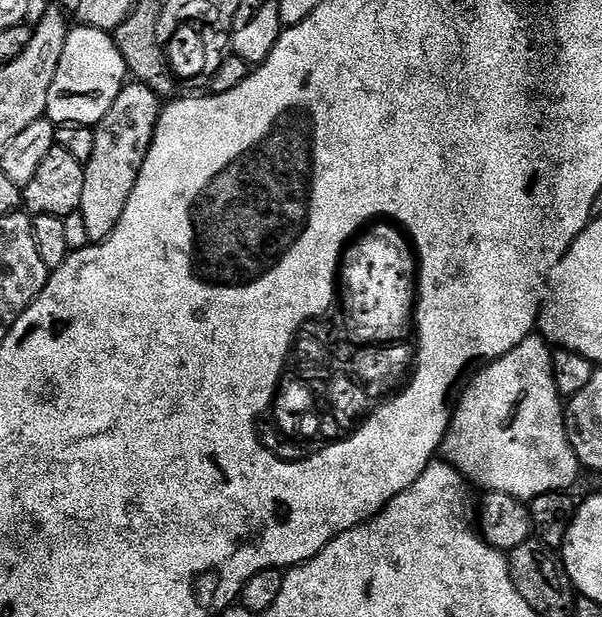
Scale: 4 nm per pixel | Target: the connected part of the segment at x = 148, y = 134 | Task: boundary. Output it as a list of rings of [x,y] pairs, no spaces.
[[[127,83],[122,86],[120,95],[116,95],[116,103],[108,107],[108,115],[100,119],[98,124],[93,126],[96,135],[96,148],[92,151],[92,159],[84,162],[84,199],[80,212],[84,215],[84,223],[88,230],[88,239],[91,243],[101,243],[105,237],[112,235],[116,223],[124,215],[124,207],[128,203],[128,195],[132,195],[132,187],[136,187],[136,179],[140,167],[150,150],[150,144],[154,138],[154,132],[158,126],[158,116],[162,114],[164,105],[159,94],[153,89],[141,83]]]

